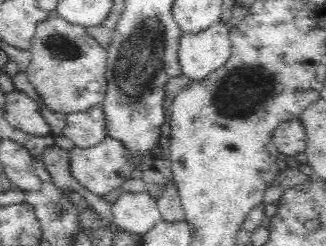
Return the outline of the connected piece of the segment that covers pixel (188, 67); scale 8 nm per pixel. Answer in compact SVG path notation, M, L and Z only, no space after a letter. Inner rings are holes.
M217 21L205 29L182 33L177 61L182 74L190 80L195 80L223 66L231 55L229 26Z

